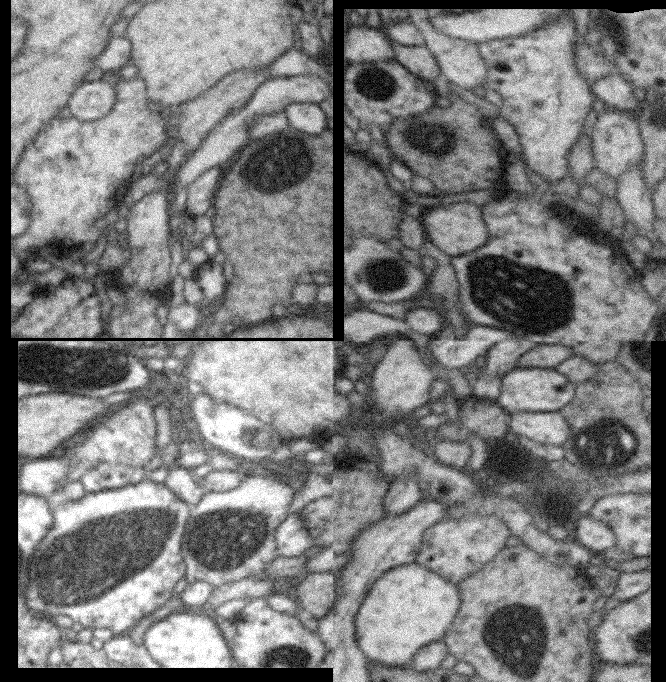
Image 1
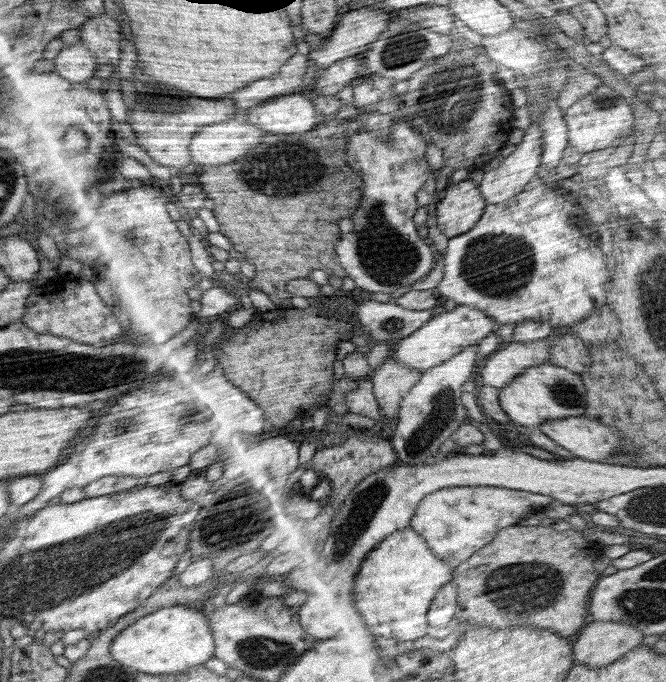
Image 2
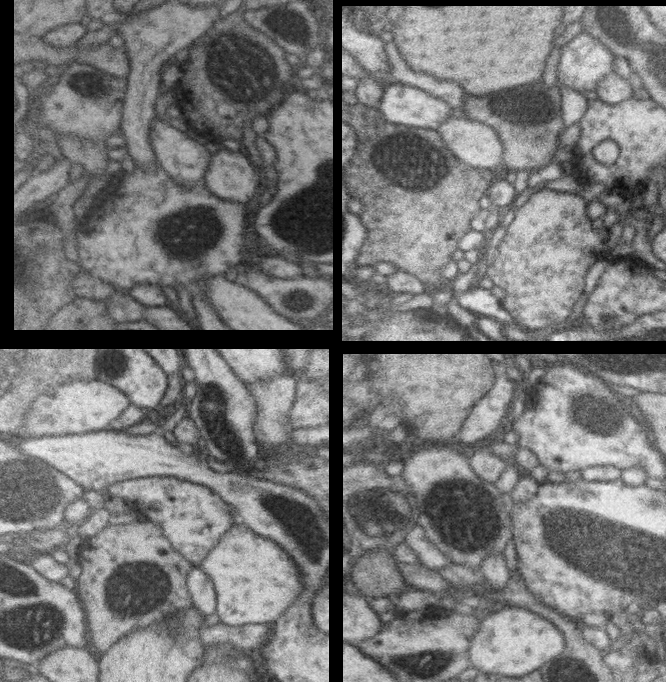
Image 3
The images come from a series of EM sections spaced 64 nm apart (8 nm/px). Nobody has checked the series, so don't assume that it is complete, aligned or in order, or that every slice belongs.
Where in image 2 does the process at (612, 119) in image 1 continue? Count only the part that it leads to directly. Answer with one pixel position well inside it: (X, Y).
(597, 121)

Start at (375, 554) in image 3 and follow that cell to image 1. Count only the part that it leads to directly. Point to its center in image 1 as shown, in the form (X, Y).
(316, 592)

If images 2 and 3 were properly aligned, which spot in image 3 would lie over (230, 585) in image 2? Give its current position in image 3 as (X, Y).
(460, 595)

